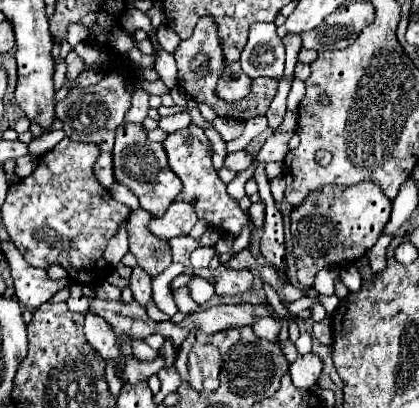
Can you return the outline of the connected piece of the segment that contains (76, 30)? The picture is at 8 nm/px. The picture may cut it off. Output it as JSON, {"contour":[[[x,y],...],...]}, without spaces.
{"contour":[[[73,24],[69,26],[67,40],[71,50],[74,50],[79,42],[86,41],[88,35],[89,31],[82,24]]]}

